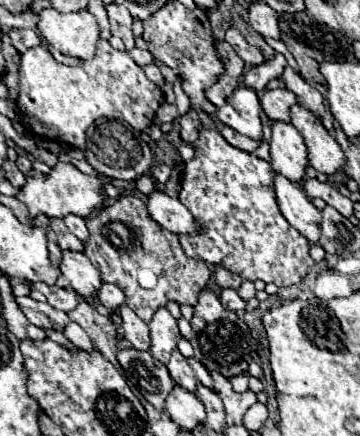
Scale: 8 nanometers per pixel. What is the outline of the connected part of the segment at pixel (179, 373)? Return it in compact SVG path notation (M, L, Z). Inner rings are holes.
M174 350L174 352L172 352L170 362L168 362L168 372L170 372L172 380L174 380L178 386L186 388L188 392L196 392L198 380L196 380L196 376L194 376L192 368L188 366L186 358L180 354L180 350Z

